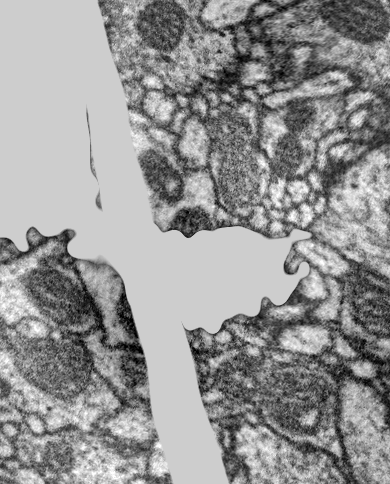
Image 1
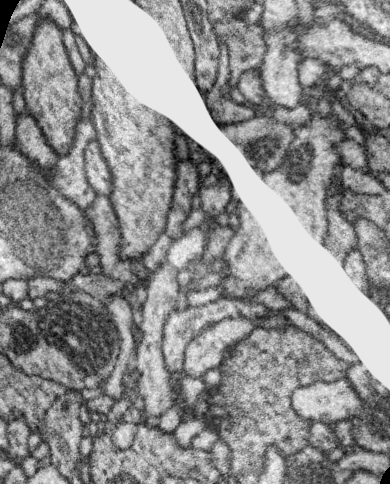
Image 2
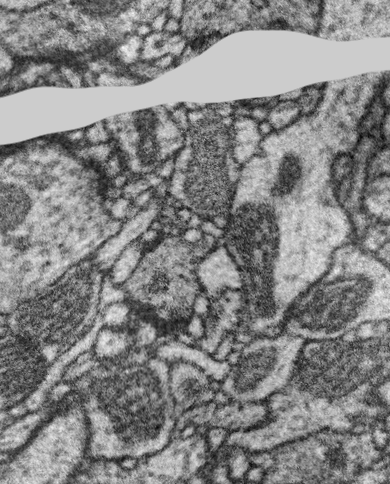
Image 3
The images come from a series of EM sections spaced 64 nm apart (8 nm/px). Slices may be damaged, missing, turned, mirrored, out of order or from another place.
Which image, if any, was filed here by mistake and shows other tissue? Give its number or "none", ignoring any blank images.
none

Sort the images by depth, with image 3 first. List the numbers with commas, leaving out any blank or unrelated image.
3, 1, 2

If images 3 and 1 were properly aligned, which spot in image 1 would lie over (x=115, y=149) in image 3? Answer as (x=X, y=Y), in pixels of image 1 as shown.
(x=319, y=149)

